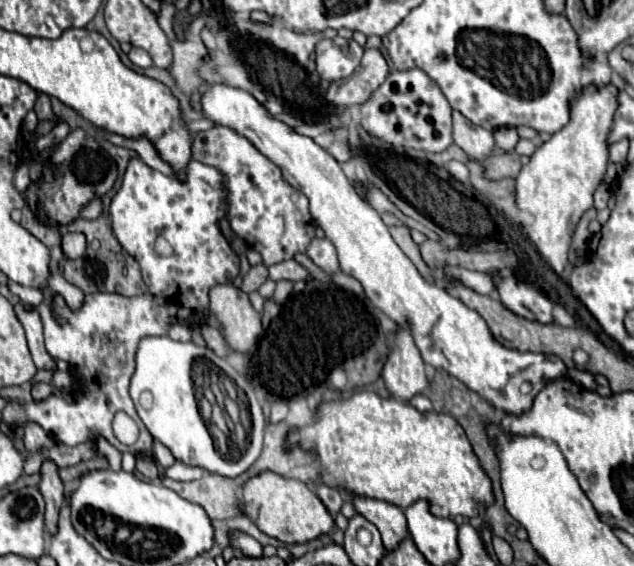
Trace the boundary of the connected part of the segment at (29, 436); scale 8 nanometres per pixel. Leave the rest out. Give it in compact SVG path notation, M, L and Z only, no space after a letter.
M26 421L26 425L24 425L24 441L26 441L28 451L50 449L54 445L54 439L48 437L48 433L40 425L34 425L30 421Z

